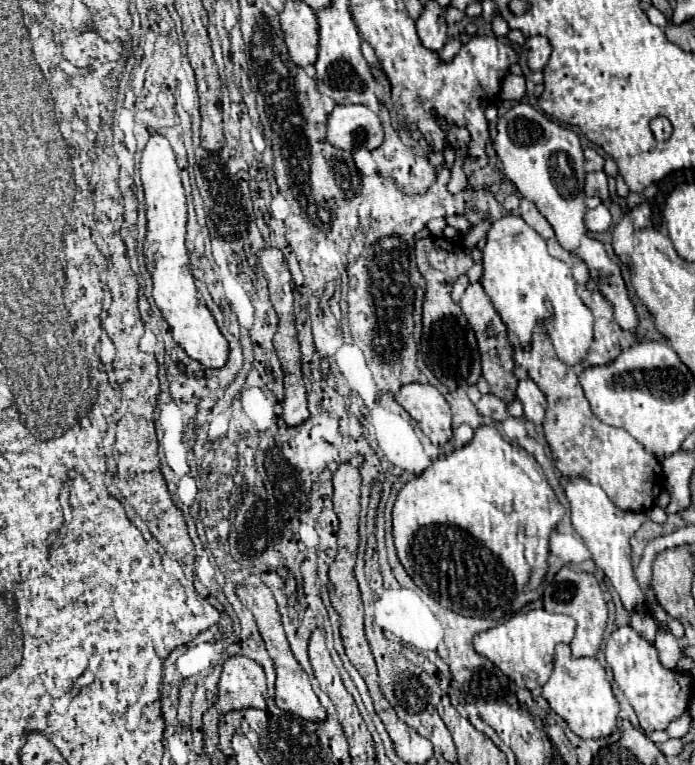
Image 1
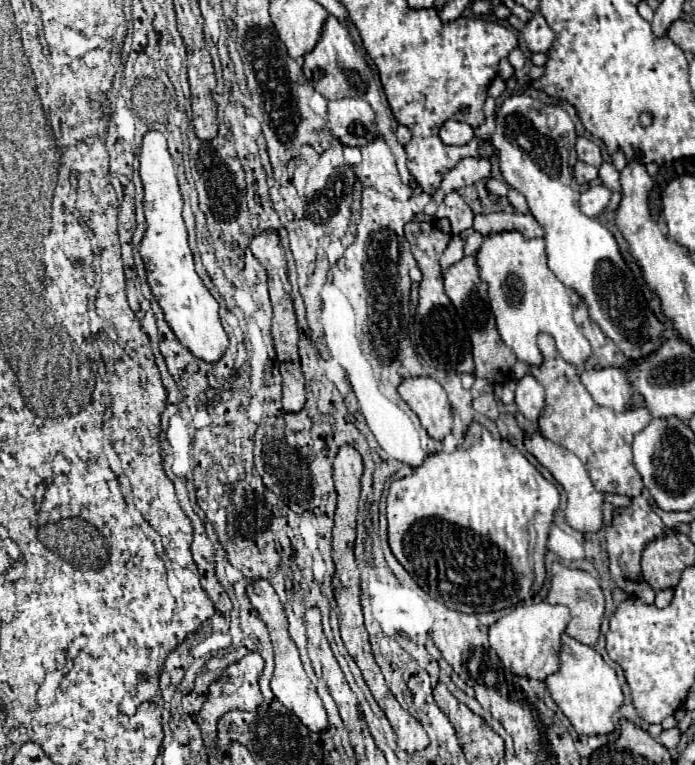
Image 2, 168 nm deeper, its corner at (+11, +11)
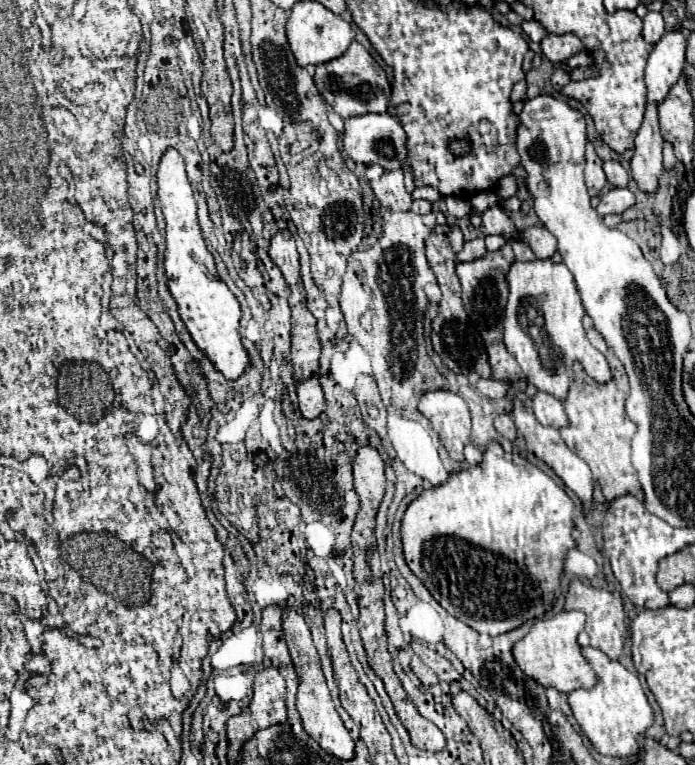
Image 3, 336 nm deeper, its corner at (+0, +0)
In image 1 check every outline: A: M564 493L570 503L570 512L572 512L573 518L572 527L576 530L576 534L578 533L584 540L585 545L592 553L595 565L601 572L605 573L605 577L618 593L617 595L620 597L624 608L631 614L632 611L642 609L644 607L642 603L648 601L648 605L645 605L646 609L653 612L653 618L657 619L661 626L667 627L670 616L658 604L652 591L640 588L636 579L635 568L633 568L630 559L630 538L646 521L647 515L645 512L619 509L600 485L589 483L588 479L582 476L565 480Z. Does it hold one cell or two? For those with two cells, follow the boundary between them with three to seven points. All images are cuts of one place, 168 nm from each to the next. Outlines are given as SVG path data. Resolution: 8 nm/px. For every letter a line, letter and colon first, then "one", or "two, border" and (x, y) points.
A: one

